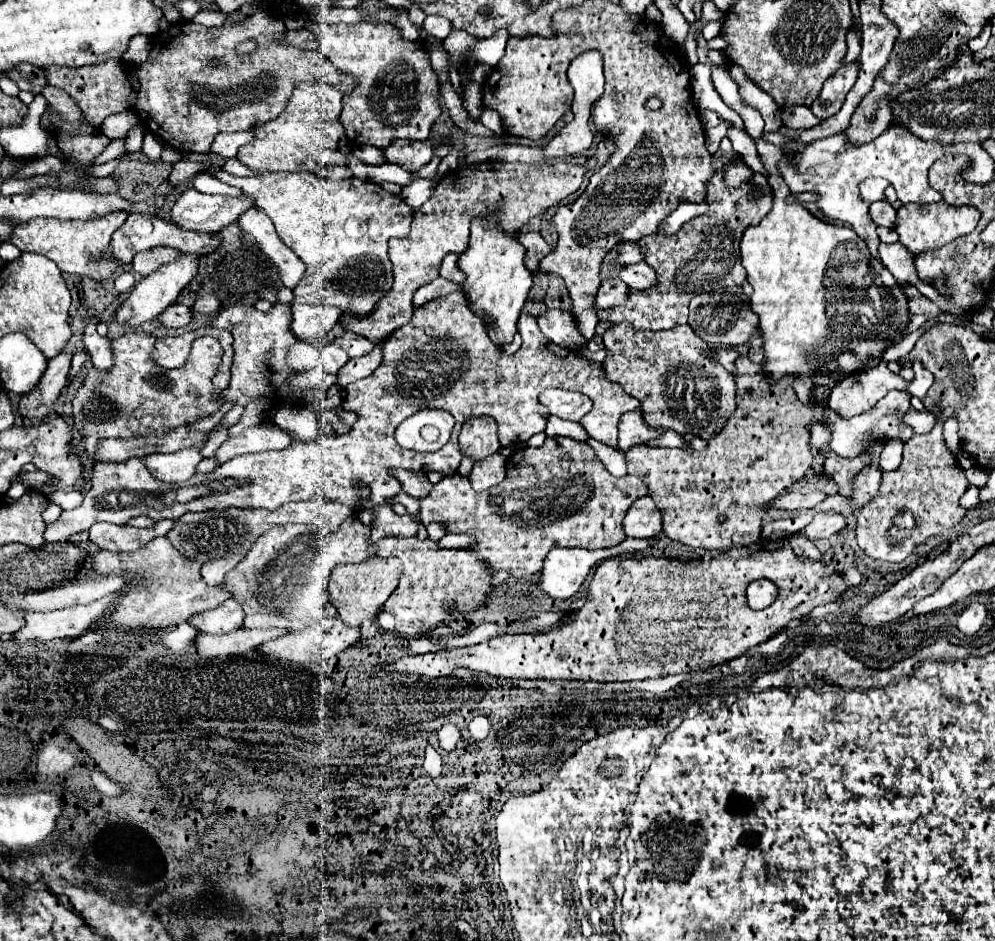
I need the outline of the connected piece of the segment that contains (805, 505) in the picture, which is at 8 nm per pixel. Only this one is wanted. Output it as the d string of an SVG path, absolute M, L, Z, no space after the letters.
M813 491L813 493L807 493L807 495L801 495L801 493L787 493L787 495L781 495L773 501L767 503L767 507L773 507L773 509L785 509L785 511L791 511L791 509L813 509L817 503L821 503L827 495L819 493L819 491Z

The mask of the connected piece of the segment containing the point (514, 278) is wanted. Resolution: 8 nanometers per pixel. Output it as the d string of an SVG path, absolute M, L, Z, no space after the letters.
M473 219L469 249L465 253L461 253L461 257L459 257L459 269L465 275L463 293L465 293L465 299L469 303L469 309L477 317L481 317L481 321L487 329L487 335L497 345L497 349L503 349L505 345L509 345L513 341L513 337L517 333L519 313L521 313L521 309L525 305L525 299L529 295L529 289L533 285L533 275L531 275L531 271L527 271L523 259L525 259L525 251L523 251L523 245L517 243L517 233L507 235L507 233L499 231L499 227L493 225L489 219L485 219L485 221L483 219Z

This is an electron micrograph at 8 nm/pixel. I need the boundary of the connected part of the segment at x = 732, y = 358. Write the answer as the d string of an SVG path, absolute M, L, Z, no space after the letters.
M715 349L715 353L717 353L717 359L719 359L719 363L721 363L721 365L723 365L727 371L731 371L731 373L737 377L735 361L737 361L739 353L737 353L735 349Z

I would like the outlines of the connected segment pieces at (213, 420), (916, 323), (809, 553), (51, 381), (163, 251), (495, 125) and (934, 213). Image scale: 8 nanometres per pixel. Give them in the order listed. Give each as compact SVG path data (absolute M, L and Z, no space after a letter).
M225 402L222 405L221 409L217 413L215 413L215 415L197 420L196 422L190 425L190 429L193 431L210 432L214 429L217 423L221 421L223 415L225 415L227 411L231 410L231 407L233 407L233 405L234 403Z
M903 285L903 291L907 291L909 309L911 309L911 319L909 319L907 333L911 333L911 331L919 329L921 325L925 325L927 319L933 319L933 317L941 315L941 309L935 303L931 303L927 297L923 297L915 287Z
M791 535L789 537L789 543L793 547L793 553L799 557L799 559L809 559L809 561L821 561L821 553L819 549L813 545L813 543L807 543L807 539L803 537L797 537L797 535Z
M61 353L55 359L49 359L47 371L39 381L39 387L35 387L35 391L23 395L23 399L19 401L21 417L29 417L29 419L37 419L37 421L45 419L49 409L61 395L61 389L67 381L69 365L71 365L69 353Z
M155 247L151 251L141 251L139 255L135 255L131 267L135 273L139 273L141 277L151 275L153 271L157 271L161 265L167 265L175 259L179 259L183 253L179 249L173 247Z
M483 107L481 123L483 123L487 129L491 129L493 135L497 135L497 137L501 137L501 135L505 133L503 127L501 127L501 123L499 123L499 115L495 115L495 111L491 111L489 107Z
M943 201L933 205L903 205L897 211L895 231L899 233L899 243L907 247L907 251L913 257L917 257L925 251L943 247L951 239L971 233L977 227L977 221L979 221L979 211L975 211L975 207L951 207Z

